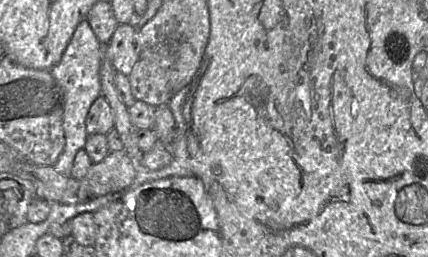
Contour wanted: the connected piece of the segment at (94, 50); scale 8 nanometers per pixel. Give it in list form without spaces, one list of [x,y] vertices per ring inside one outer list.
[[[84,19],[78,24],[61,60],[50,70],[64,95],[63,129],[65,146],[56,163],[52,166],[56,172],[63,176],[71,176],[75,155],[80,149],[84,149],[88,137],[86,117],[91,105],[101,94],[99,71],[103,46],[94,34],[88,20]]]

